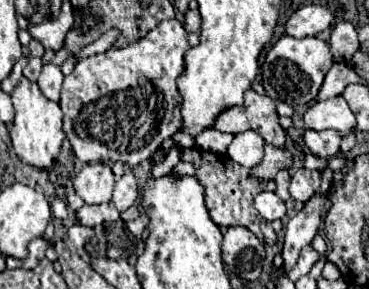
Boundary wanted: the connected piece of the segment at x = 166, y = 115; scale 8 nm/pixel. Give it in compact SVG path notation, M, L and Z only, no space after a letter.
M176 19L160 21L148 35L122 49L108 49L102 55L80 59L74 71L64 77L60 107L64 111L64 133L72 145L74 155L82 163L114 163L122 161L136 165L150 159L164 139L180 129L182 97L176 87L176 77L184 71L184 51L190 49L186 31Z

